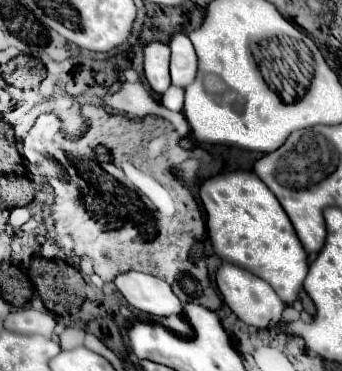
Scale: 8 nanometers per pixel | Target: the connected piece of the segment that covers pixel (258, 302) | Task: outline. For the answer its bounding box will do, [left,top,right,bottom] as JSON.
[217,263,285,329]

